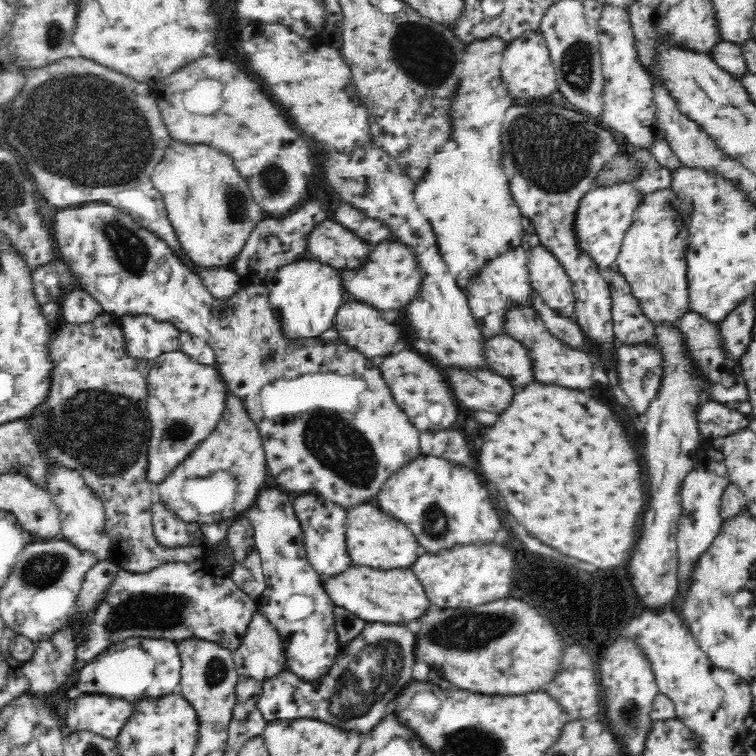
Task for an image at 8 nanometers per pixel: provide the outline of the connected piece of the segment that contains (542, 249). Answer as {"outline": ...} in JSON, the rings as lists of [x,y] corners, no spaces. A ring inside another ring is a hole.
{"outline":[[[540,243],[527,251],[529,277],[535,292],[546,306],[562,317],[572,317],[575,296],[567,272],[547,246]]]}

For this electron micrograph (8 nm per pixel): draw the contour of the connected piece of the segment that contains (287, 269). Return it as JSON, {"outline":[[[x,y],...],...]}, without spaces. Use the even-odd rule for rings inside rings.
{"outline":[[[305,258],[278,268],[274,278],[266,285],[271,303],[279,310],[283,328],[288,338],[320,337],[335,322],[339,306],[344,302],[344,282],[341,269],[316,259]]]}

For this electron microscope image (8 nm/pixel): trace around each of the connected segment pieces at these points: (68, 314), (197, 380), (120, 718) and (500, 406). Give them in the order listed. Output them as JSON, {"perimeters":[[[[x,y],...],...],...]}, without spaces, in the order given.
{"perimeters":[[[[72,290],[60,301],[60,312],[64,321],[72,325],[92,322],[100,313],[104,312],[98,299],[86,290]]],[[[181,349],[160,354],[153,360],[147,382],[151,435],[146,479],[158,485],[213,431],[224,410],[228,391],[215,365],[198,363]]],[[[98,693],[72,696],[68,704],[67,728],[72,731],[90,730],[114,739],[134,712],[134,701]]],[[[452,370],[448,378],[456,398],[466,408],[472,408],[472,410],[502,414],[516,396],[514,386],[504,376],[498,376],[492,372],[464,374],[464,372]]]]}

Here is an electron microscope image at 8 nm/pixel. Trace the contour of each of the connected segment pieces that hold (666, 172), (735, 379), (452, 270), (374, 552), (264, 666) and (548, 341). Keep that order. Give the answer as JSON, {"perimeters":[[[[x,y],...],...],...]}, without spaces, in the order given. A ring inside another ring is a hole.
{"perimeters":[[[[638,148],[633,152],[632,156],[636,160],[642,161],[642,165],[644,165],[644,172],[632,181],[636,185],[636,189],[642,191],[642,196],[649,192],[671,186],[671,170],[658,164],[658,160],[650,151]]],[[[694,311],[684,314],[677,322],[680,331],[691,351],[691,356],[697,361],[699,369],[712,381],[711,399],[729,405],[739,402],[749,402],[750,396],[746,377],[741,368],[740,359],[734,359],[725,348],[725,341],[718,323],[710,323]]],[[[490,36],[484,40],[474,40],[467,44],[464,54],[464,76],[460,80],[460,90],[456,104],[452,106],[454,134],[446,148],[438,150],[438,156],[429,160],[430,164],[422,180],[415,183],[413,195],[418,210],[432,227],[438,254],[458,288],[464,291],[483,273],[487,266],[502,254],[521,246],[523,230],[519,208],[512,198],[508,176],[502,168],[504,112],[512,106],[514,97],[508,92],[501,77],[501,60],[505,42]]],[[[373,502],[347,508],[345,519],[345,543],[354,566],[370,568],[406,568],[418,558],[420,544],[403,522],[388,518],[388,513],[380,512]]],[[[257,607],[255,614],[251,616],[251,621],[248,622],[245,631],[241,634],[238,646],[232,651],[236,671],[239,675],[261,681],[270,681],[272,678],[276,678],[278,674],[289,671],[284,639],[280,635],[280,631],[272,625],[270,619],[263,612],[263,608]]],[[[516,306],[507,313],[507,324],[505,333],[515,340],[524,342],[530,348],[530,354],[534,358],[534,376],[540,382],[546,384],[556,384],[564,388],[574,388],[574,390],[586,390],[594,386],[594,359],[567,343],[555,338],[546,328],[545,323],[540,318],[538,311],[534,308],[524,308]]]]}

